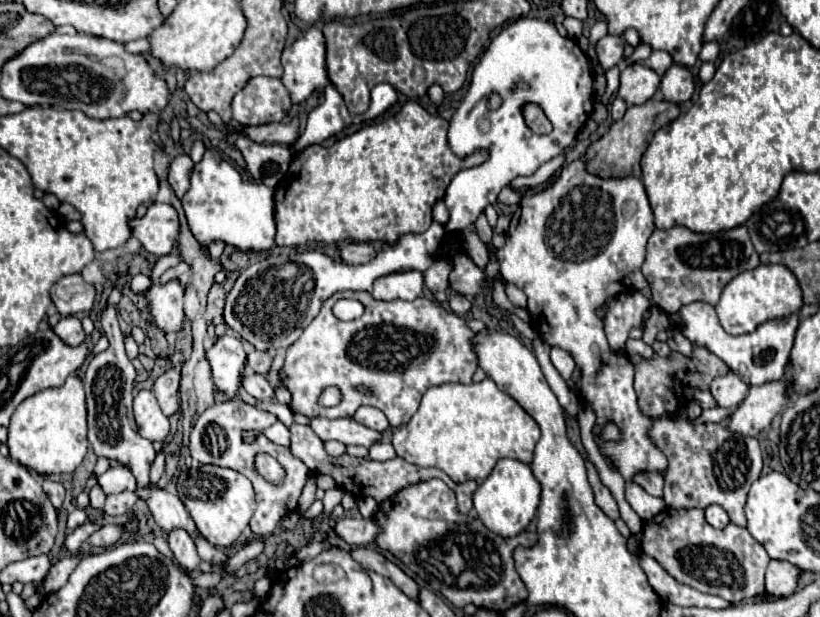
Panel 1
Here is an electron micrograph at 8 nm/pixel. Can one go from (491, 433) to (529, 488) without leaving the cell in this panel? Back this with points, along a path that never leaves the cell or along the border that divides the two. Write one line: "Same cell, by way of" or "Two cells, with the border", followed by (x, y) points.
Two cells, with the border (479, 485), (491, 474), (499, 459), (515, 458), (523, 461), (523, 463), (530, 464)

